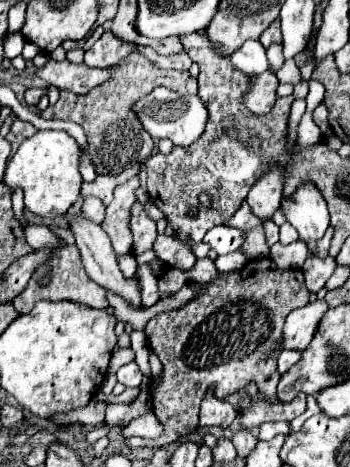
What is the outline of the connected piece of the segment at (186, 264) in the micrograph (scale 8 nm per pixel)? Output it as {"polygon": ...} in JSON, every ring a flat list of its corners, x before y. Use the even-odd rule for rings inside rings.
{"polygon":[[165,220,157,221,157,240,153,244,153,252,157,254,159,260,163,260,167,266,171,268,179,268,183,272,191,270,195,266,195,254,191,252,191,248,179,240,177,236,167,236,165,228,167,222]]}

